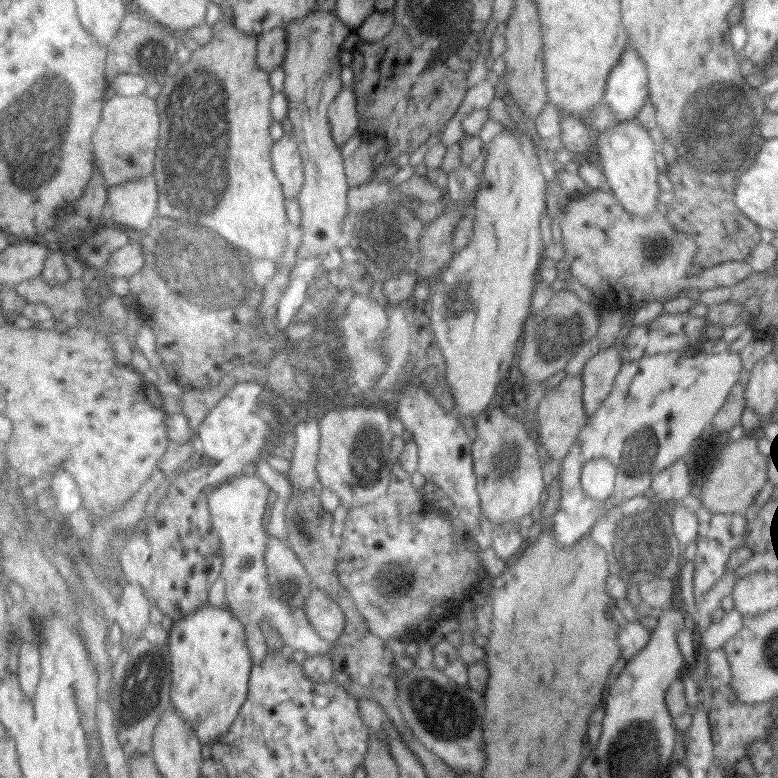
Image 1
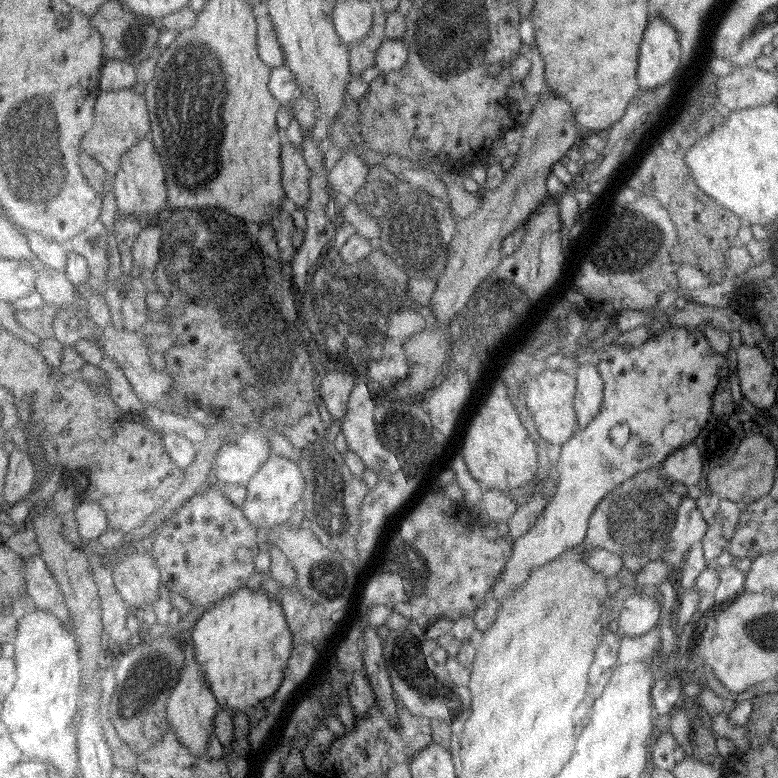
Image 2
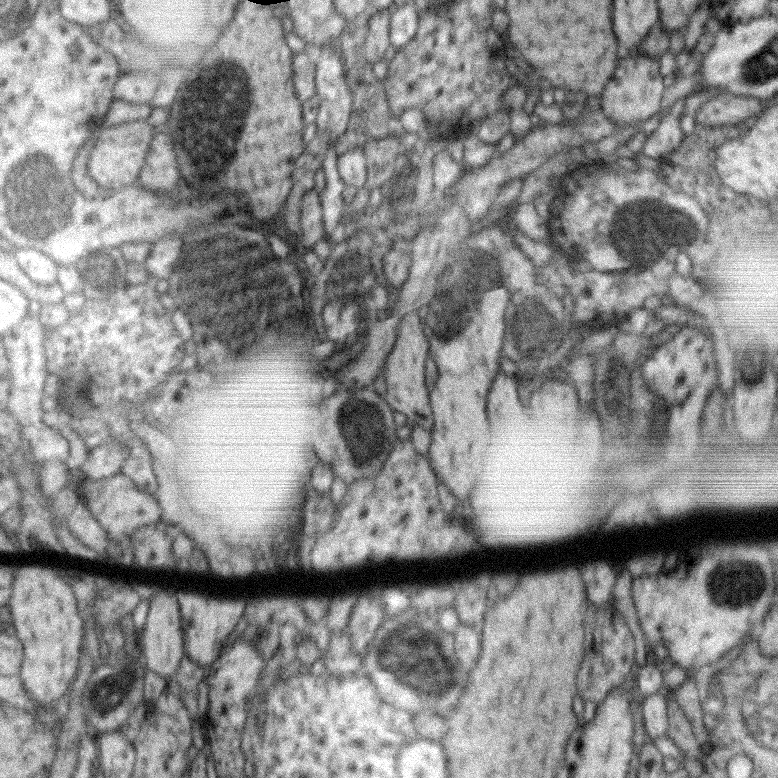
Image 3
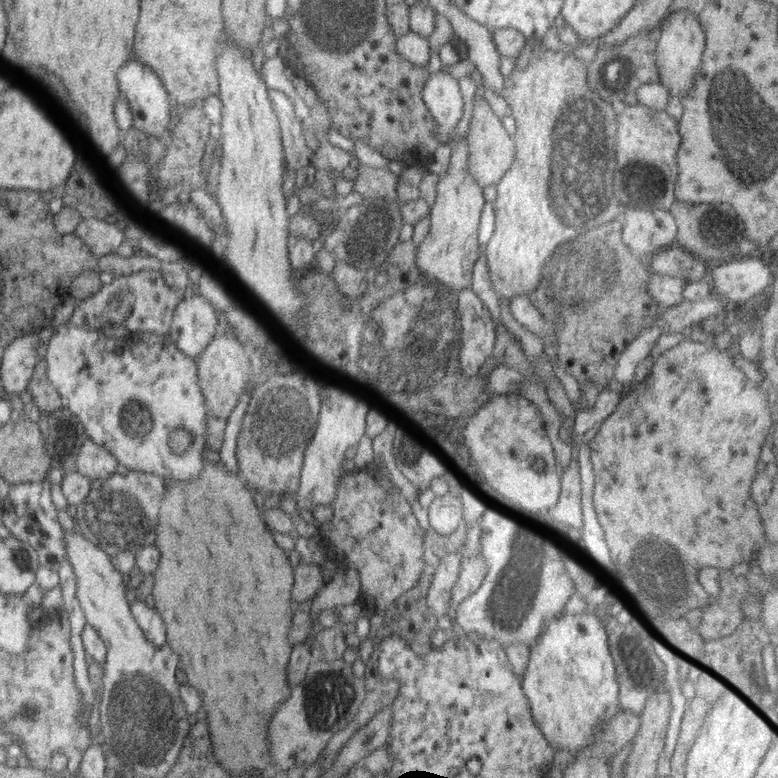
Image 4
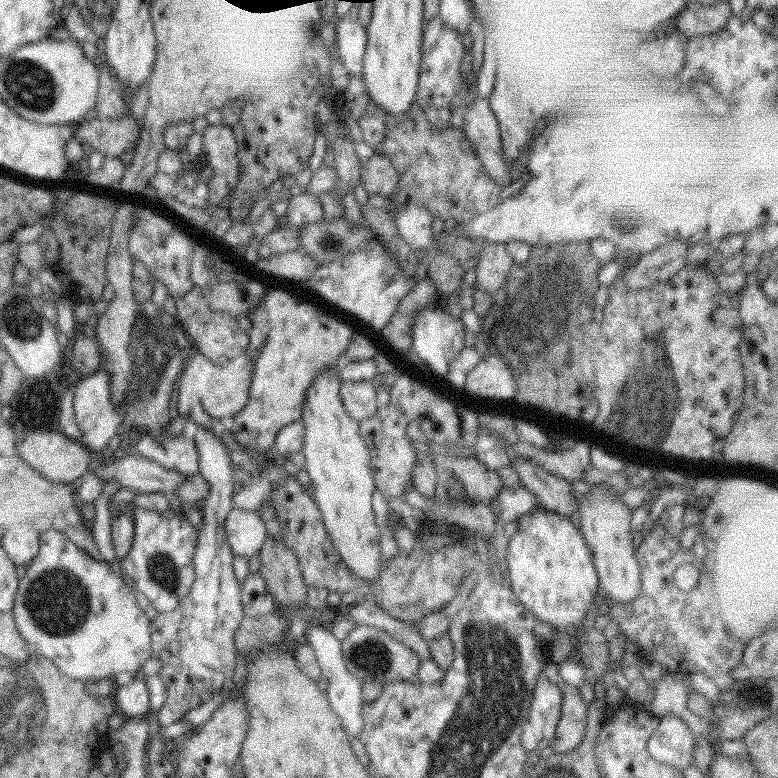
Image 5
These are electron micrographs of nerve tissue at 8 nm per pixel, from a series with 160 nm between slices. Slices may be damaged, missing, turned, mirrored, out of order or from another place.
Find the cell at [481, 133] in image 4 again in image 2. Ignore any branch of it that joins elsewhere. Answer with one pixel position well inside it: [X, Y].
[295, 173]

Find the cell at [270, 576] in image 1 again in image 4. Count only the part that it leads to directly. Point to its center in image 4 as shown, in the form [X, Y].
[473, 569]

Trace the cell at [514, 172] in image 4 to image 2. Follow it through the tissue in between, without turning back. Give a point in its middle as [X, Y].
[213, 126]

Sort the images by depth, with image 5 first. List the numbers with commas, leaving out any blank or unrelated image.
5, 3, 2, 1, 4

